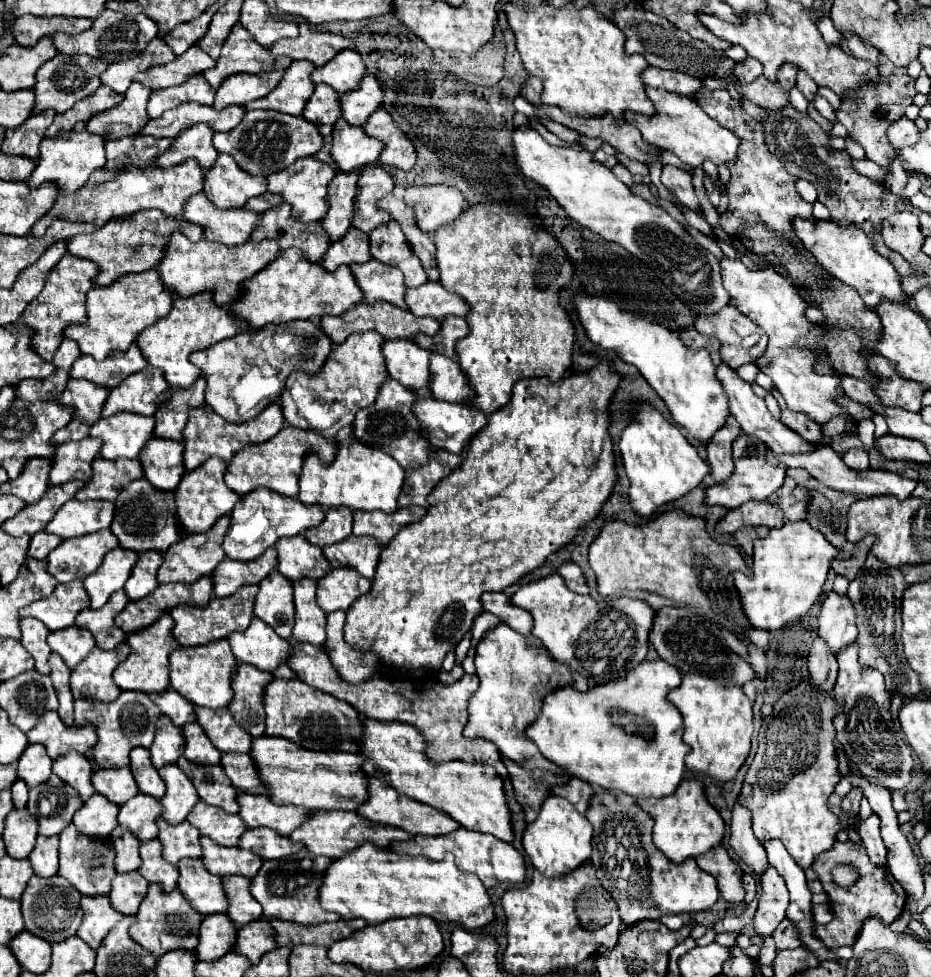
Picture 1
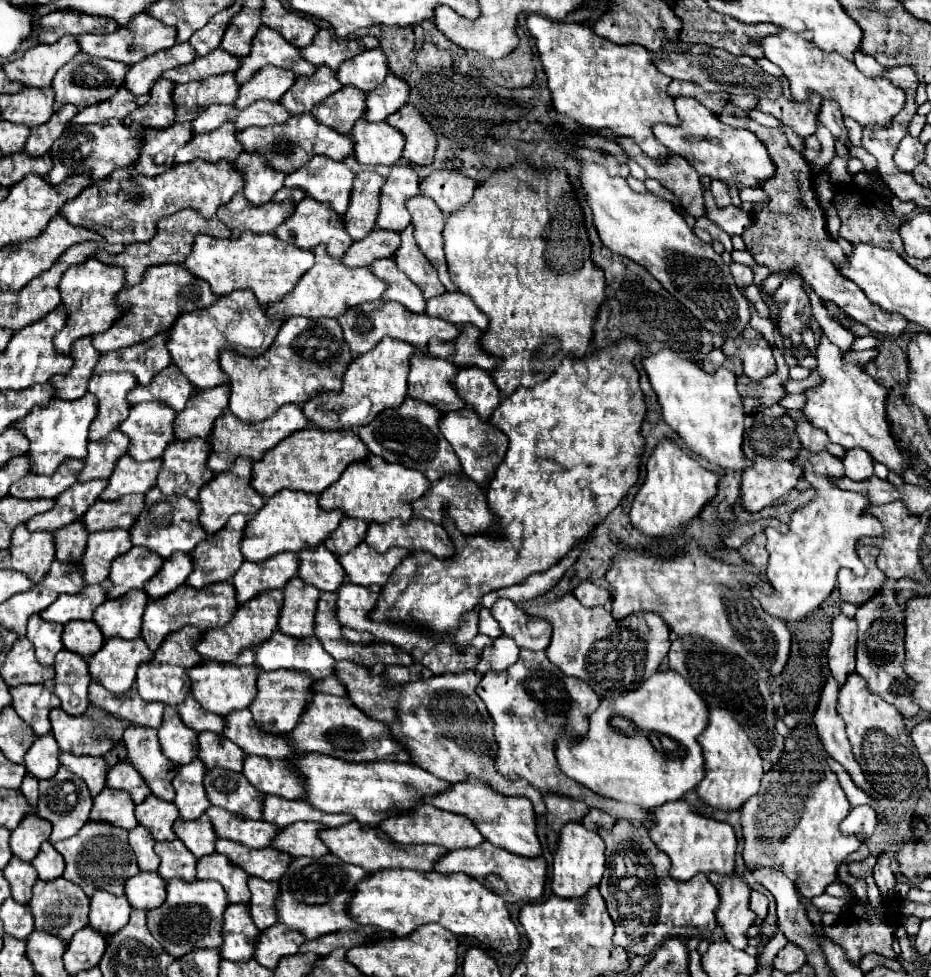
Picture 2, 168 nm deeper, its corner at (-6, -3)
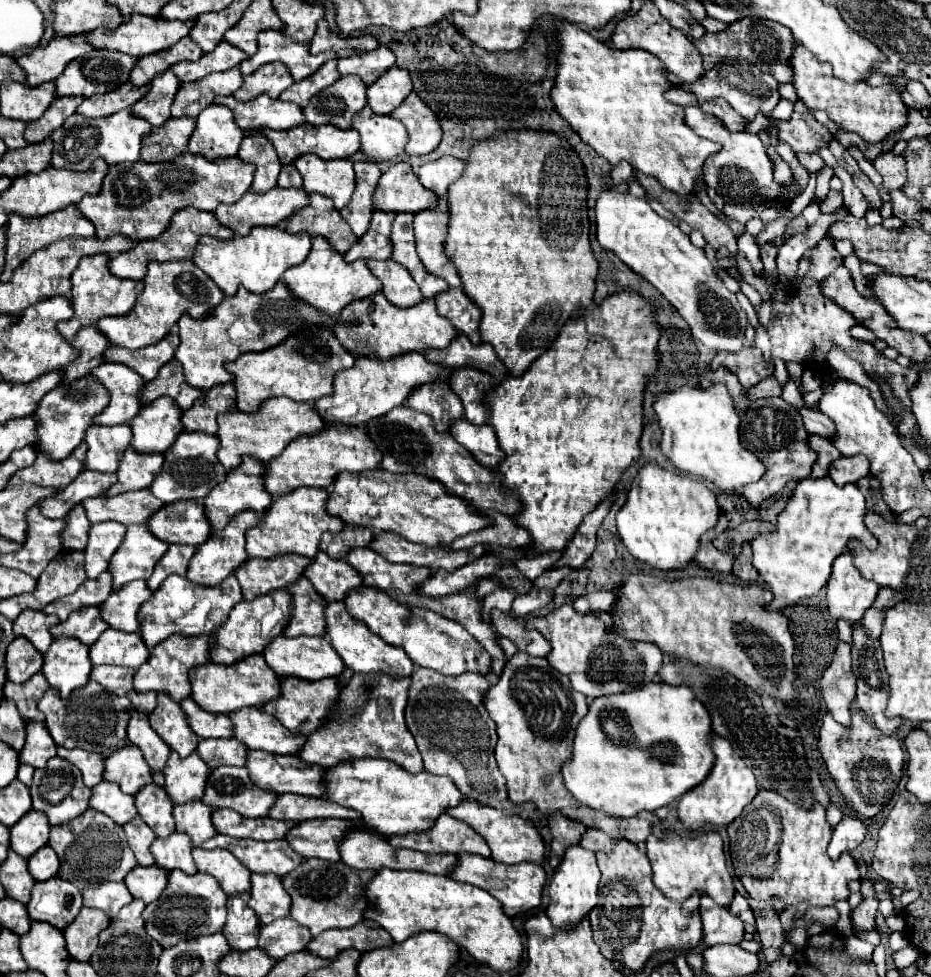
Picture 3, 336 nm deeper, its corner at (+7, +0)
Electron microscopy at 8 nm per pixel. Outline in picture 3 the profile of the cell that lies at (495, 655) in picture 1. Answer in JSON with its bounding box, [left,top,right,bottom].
[484,651,662,843]

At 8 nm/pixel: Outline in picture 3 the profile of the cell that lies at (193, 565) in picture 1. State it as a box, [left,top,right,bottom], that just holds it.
[186,511,260,585]

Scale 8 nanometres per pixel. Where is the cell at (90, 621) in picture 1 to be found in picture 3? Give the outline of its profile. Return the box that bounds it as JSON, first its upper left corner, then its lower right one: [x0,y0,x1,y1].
[100,581,152,631]

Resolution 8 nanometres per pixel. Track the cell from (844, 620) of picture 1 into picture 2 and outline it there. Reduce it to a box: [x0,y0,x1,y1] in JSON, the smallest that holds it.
[827,614,857,686]

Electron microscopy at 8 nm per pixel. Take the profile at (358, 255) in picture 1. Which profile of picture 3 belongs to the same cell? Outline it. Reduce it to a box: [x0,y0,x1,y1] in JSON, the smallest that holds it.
[344,211,396,263]

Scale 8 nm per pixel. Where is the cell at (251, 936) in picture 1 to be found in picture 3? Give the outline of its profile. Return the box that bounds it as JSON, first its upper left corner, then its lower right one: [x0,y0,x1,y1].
[258,917,312,959]

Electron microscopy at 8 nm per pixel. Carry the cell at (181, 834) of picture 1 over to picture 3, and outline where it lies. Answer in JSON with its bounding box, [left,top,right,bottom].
[174,801,216,847]

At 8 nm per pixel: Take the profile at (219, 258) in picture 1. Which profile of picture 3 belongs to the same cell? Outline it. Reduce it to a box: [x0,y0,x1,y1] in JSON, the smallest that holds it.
[192,227,310,295]

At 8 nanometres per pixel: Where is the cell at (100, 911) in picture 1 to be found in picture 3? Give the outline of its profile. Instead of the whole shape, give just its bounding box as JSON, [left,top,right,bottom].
[82,883,132,917]

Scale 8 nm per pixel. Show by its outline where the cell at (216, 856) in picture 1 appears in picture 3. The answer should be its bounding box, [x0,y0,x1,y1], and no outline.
[202,835,302,875]

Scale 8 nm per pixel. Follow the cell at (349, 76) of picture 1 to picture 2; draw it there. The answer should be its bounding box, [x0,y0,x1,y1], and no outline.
[337,48,389,92]

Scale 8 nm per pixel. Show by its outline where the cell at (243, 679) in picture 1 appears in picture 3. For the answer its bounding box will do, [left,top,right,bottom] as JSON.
[262,677,340,731]

